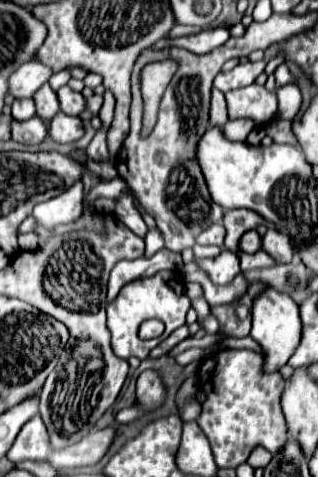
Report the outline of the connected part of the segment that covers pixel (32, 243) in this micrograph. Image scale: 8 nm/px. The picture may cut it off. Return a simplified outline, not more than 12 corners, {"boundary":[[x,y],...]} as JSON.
{"boundary":[[26,232],[18,236],[22,250],[38,248],[36,232]]}

